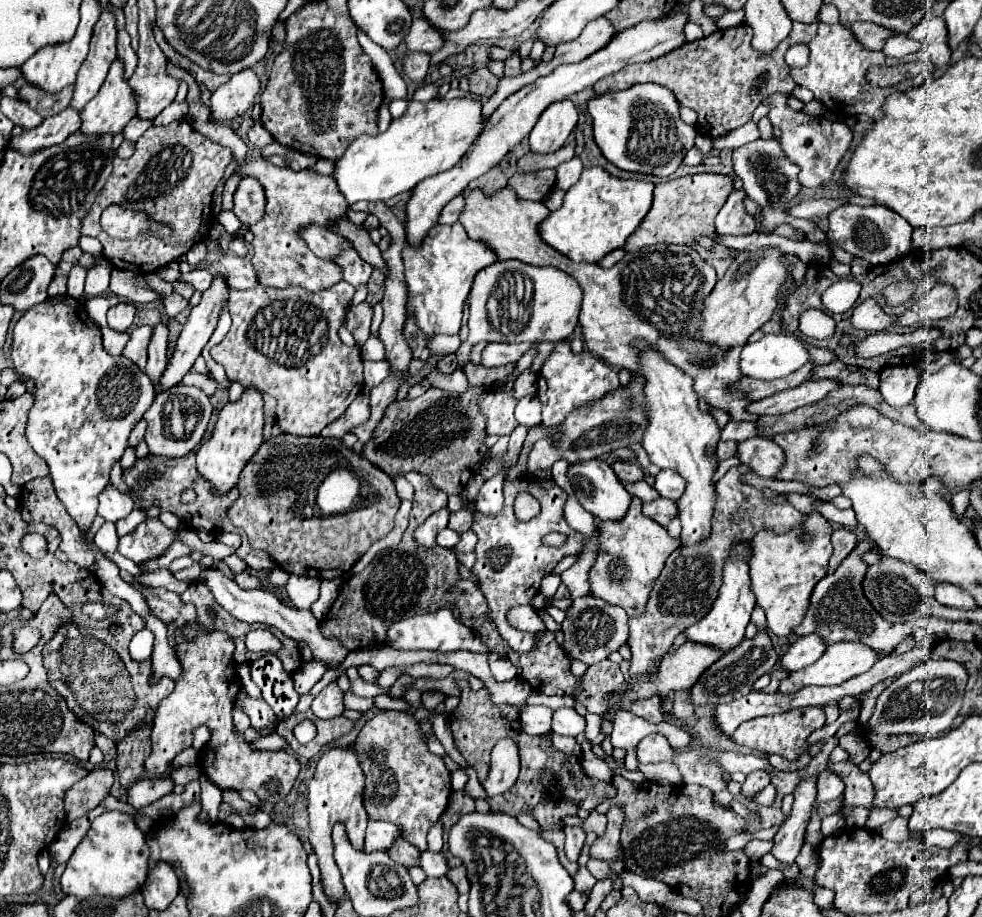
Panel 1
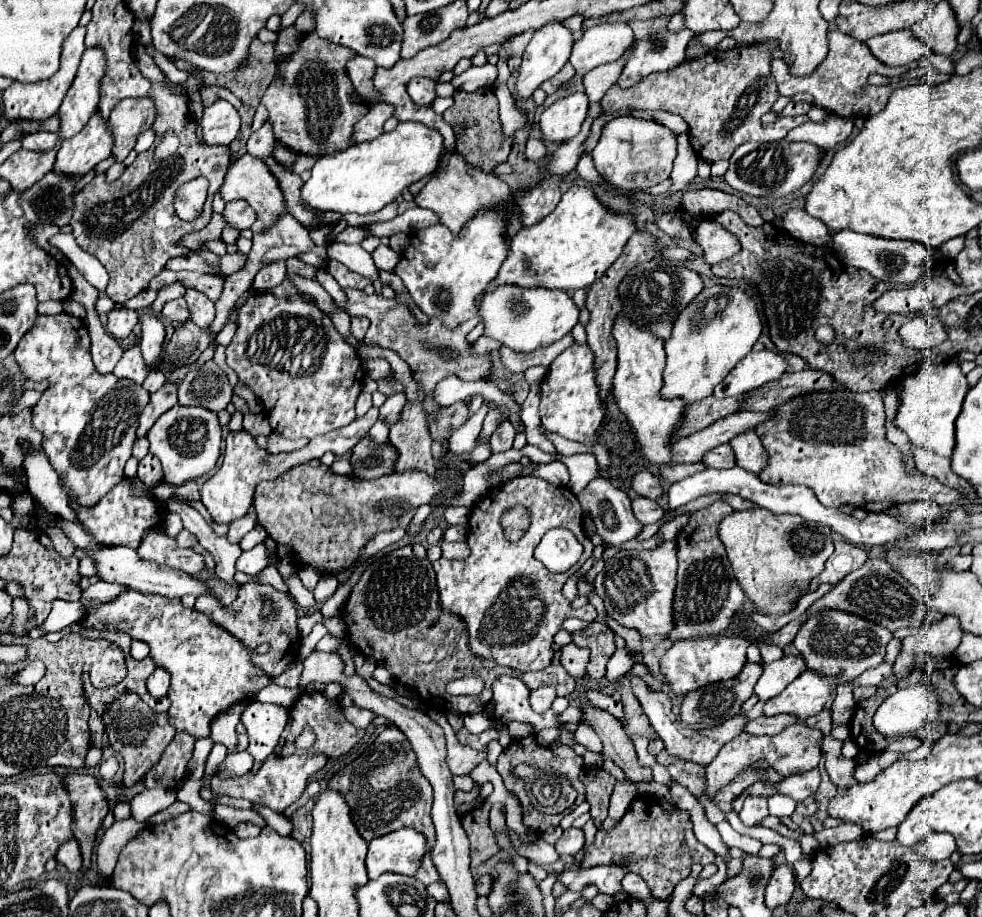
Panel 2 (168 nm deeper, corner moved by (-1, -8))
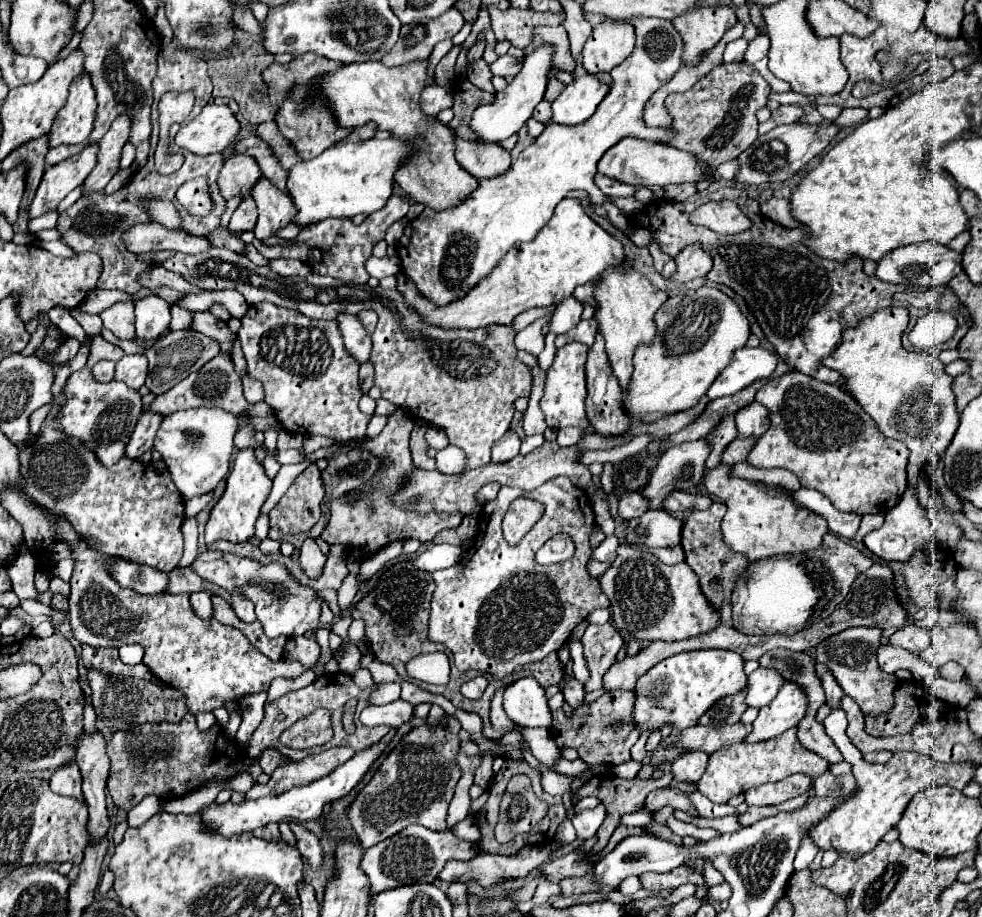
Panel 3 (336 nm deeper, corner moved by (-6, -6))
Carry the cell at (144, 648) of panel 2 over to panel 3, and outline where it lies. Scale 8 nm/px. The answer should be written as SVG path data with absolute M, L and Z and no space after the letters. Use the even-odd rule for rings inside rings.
M137 644L123 646L123 648L119 648L119 658L121 658L121 662L135 666L143 660L143 646L137 646Z

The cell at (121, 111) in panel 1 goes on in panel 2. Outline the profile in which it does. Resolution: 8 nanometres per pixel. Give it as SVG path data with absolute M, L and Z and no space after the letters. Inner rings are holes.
M96 110L74 138L62 140L54 168L62 174L86 174L112 154L114 134L110 132L108 120Z

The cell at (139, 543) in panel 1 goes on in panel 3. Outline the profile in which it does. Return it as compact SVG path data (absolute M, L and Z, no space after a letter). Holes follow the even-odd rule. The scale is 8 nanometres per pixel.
M207 550L195 558L191 568L203 580L227 590L229 594L233 594L239 588L241 594L255 604L257 620L261 622L261 626L265 628L265 634L269 638L305 636L305 634L315 632L319 626L323 598L317 596L317 590L303 586L297 578L293 578L291 572L279 562L271 562L271 564L263 566L251 558L239 558L233 554Z

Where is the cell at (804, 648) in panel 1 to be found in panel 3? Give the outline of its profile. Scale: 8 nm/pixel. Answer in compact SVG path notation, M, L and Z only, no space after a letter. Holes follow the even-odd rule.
M757 668L747 678L747 706L763 708L767 706L783 686L783 680L779 680L777 672L769 672L767 668Z

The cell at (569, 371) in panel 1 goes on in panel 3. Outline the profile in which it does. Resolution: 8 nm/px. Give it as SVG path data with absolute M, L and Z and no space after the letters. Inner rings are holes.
M569 342L555 352L553 364L547 370L545 396L541 398L541 410L545 414L547 426L551 428L567 428L567 426L589 428L587 414L585 414L585 396L587 396L585 360L587 360L587 346L579 342Z

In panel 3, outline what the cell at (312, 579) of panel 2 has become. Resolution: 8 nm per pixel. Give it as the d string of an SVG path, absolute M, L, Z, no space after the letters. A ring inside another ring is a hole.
M305 538L303 546L301 546L301 554L299 554L299 560L301 560L301 566L303 570L307 572L309 578L317 578L323 570L323 564L325 564L325 554L319 550L317 542L313 538Z

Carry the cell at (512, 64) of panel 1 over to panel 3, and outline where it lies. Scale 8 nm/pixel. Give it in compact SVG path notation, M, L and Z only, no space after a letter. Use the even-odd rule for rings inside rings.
M487 8L489 10L489 16L491 16L491 30L495 34L497 40L509 40L511 46L515 48L525 48L529 42L531 42L531 32L537 28L537 26L558 26L560 25L564 17L560 14L537 12L532 9L520 9L509 8L509 10L497 10L497 8Z

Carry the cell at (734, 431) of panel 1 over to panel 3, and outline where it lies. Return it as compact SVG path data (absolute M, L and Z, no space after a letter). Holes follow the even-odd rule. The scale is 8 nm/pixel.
M791 370L779 378L771 378L761 390L757 390L755 400L769 410L771 426L757 440L747 462L755 468L787 468L791 470L805 488L815 488L823 492L835 508L841 512L863 514L887 514L895 508L907 488L907 446L897 440L887 440L875 432L875 422L847 392L839 386L815 380L807 374Z

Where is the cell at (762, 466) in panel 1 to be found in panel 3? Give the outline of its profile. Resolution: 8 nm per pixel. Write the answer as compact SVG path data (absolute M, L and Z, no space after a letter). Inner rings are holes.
M753 402L735 414L735 422L737 422L739 438L747 438L747 436L759 438L769 428L769 412L763 404Z

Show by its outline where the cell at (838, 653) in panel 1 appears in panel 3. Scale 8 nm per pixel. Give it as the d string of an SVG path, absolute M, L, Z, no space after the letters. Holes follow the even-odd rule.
M783 684L771 704L759 710L759 716L753 722L753 730L743 738L743 742L755 744L779 736L783 730L793 728L805 710L807 696L803 696L803 690L797 688L797 684Z

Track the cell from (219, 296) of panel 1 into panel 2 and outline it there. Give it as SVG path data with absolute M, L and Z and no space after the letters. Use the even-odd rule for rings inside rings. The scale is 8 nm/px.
M166 380L166 384L150 396L150 402L148 402L146 410L142 410L142 414L140 414L138 436L144 436L148 432L148 428L158 420L160 414L170 410L174 404L178 404L178 384L180 382Z

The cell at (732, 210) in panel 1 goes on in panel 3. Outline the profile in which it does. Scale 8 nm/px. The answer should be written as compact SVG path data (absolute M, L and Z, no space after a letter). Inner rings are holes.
M691 244L683 248L683 252L675 256L675 262L677 262L677 270L671 276L675 284L691 282L695 278L705 276L707 270L711 270L711 258L707 256L707 252L703 252L703 248L699 248L699 244Z

